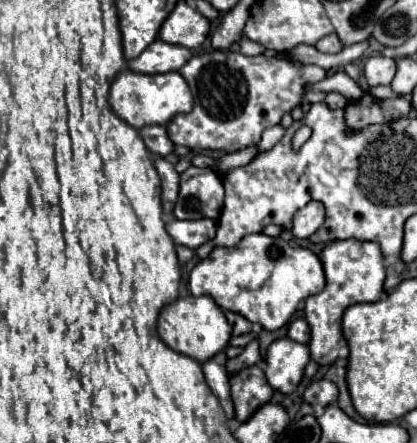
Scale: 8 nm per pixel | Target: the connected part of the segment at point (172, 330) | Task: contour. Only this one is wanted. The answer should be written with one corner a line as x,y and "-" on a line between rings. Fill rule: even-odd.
188,295
188,297
174,301
174,303
168,303
158,315
156,328
156,332
160,333
162,341
170,349
184,353
200,363
208,361
216,353
226,349
226,345
230,341
230,331
232,331
232,327
226,321
224,311
216,305
216,301
210,295
202,295
202,297

